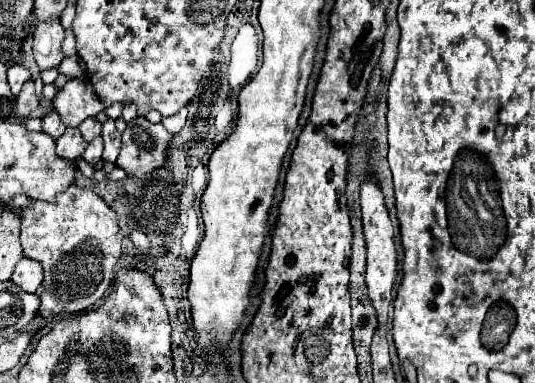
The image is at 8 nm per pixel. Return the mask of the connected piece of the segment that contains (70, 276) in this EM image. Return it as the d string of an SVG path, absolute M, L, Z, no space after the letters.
M72 184L58 196L56 204L28 198L28 204L22 208L20 240L24 256L44 266L44 282L36 292L42 300L40 314L52 318L96 306L114 280L112 270L122 254L122 238L118 236L116 212L90 188Z

